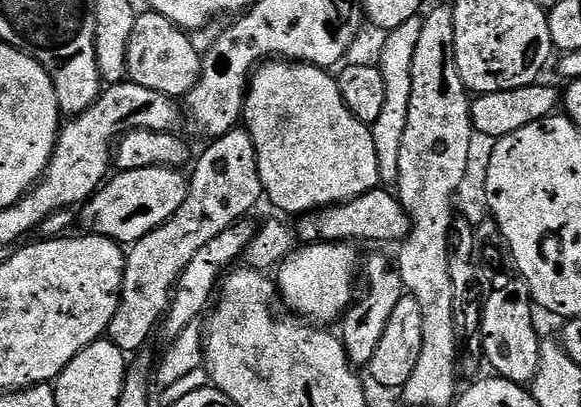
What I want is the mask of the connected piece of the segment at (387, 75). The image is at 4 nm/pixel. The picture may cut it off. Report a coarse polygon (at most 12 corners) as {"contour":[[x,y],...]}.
{"contour":[[421,19],[384,36],[387,97],[371,124],[381,183],[396,184]]}

